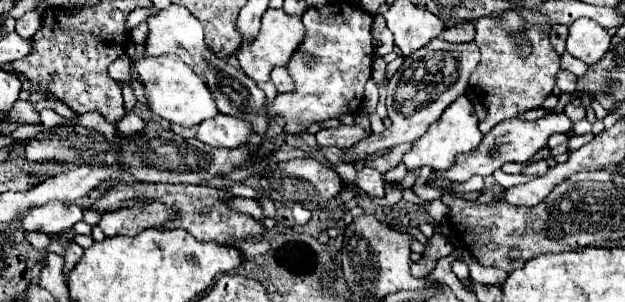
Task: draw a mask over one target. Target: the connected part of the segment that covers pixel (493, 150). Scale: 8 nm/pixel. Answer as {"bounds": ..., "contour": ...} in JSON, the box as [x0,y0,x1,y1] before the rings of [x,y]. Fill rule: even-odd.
{"bounds":[427,113,571,185],"contour":[[[551,113],[543,119],[537,119],[537,121],[521,121],[521,119],[507,119],[507,121],[501,121],[499,125],[495,125],[483,139],[483,143],[469,151],[469,153],[463,153],[463,155],[457,155],[455,163],[447,169],[447,171],[433,171],[429,177],[427,177],[427,185],[435,179],[447,179],[451,183],[465,183],[471,175],[493,175],[495,169],[501,169],[503,163],[523,163],[527,159],[531,159],[541,147],[547,145],[547,139],[553,135],[553,133],[567,133],[571,129],[571,121],[569,117],[565,117],[563,113]]]}

